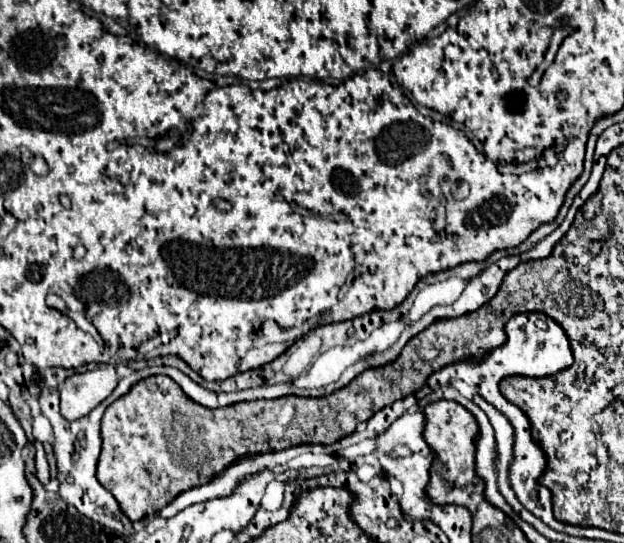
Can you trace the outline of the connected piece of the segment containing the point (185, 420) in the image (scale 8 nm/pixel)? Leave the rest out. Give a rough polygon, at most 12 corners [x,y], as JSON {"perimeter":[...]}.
{"perimeter":[[403,347],[329,397],[223,409],[147,377],[101,421],[131,521],[243,457],[331,445],[495,347]]}

